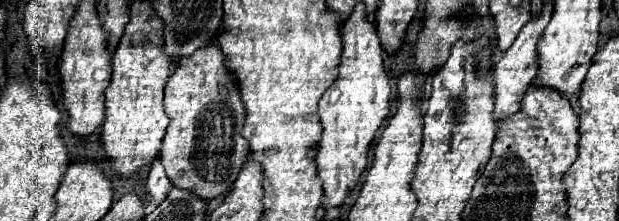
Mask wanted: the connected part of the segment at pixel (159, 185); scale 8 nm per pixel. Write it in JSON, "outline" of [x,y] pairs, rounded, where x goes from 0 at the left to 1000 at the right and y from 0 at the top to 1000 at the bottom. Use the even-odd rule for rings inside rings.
{"outline":[[[252,715],[239,769],[239,805],[236,805],[236,851],[239,851],[239,878],[246,887],[249,923],[258,923],[262,914],[262,887],[268,887],[271,851],[278,842],[278,824],[271,814],[268,778],[265,778],[265,751],[258,733],[258,715]]]}

